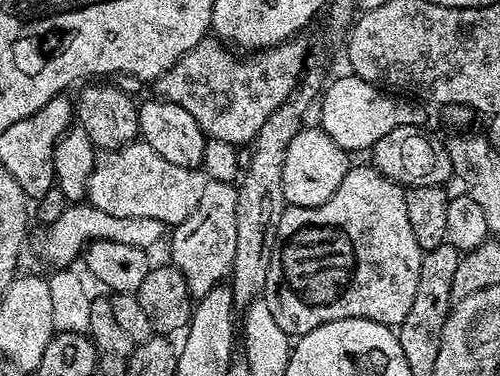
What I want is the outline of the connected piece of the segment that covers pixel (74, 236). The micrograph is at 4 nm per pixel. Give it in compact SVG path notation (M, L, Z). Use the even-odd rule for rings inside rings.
M88 201L66 206L63 217L44 228L45 240L41 243L41 251L45 259L57 269L70 266L73 258L80 256L89 244L95 241L115 241L119 245L135 245L148 252L167 235L166 224L151 221L151 217L114 217L111 213L103 213L103 209L95 209Z

